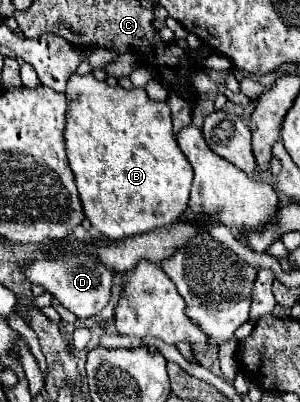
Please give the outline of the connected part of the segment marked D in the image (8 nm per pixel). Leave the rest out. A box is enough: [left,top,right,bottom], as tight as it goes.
[24,256,112,320]

